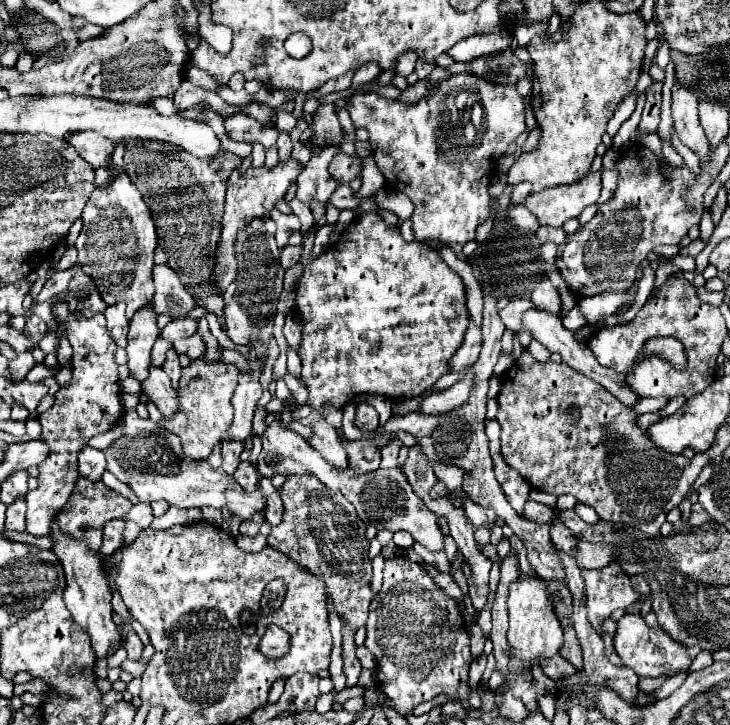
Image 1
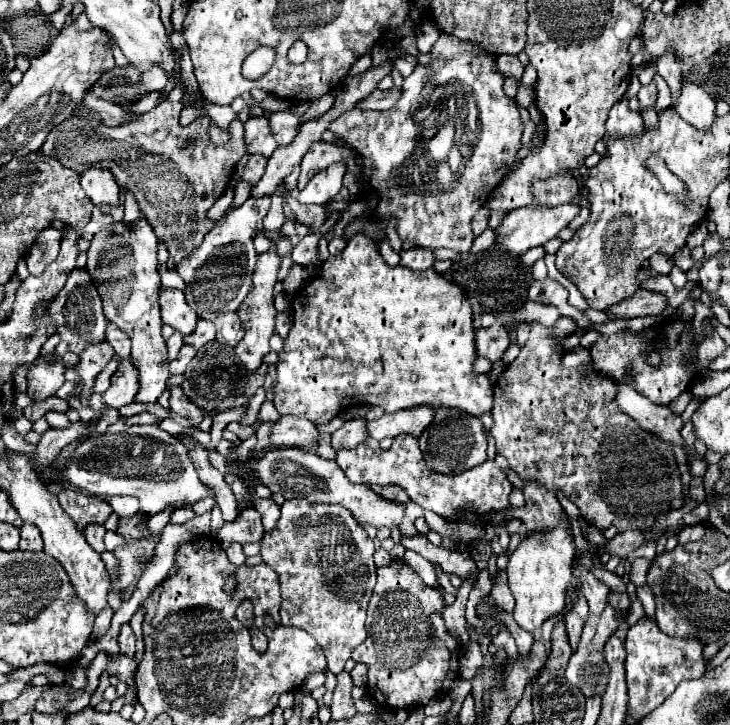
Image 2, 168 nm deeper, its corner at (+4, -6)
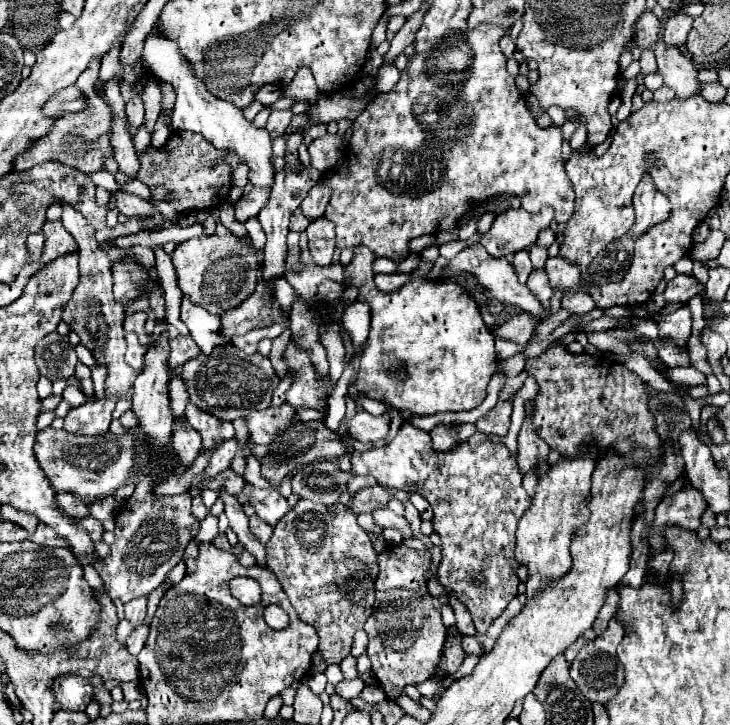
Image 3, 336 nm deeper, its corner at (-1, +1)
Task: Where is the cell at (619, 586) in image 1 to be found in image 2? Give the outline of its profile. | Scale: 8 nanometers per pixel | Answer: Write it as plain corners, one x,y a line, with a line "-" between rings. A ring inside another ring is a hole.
606,603
606,609
600,615
592,615
590,613
586,623
584,623
578,649
570,657
570,663
568,663
568,669
566,669
566,681
570,681
574,687
578,687
586,697
588,695
602,695
604,689
606,689
606,683
608,683
608,665
604,661
604,643
616,631
620,619
622,617
616,613
616,609
610,603

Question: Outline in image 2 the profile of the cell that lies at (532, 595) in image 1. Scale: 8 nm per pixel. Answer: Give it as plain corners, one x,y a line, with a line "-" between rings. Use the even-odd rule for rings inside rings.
560,523
556,529
552,529
550,533
530,533
528,537
524,537
518,545
518,549
510,555
510,563
508,563
508,587
516,599
516,607
512,611
514,621
518,623
518,627
522,627
524,631
536,631
538,627
542,627
542,623
546,623
546,619
552,619
556,615
560,615
564,611
564,591
568,587
568,583
572,581
572,557
576,553
574,547
574,539
568,531
568,527
564,523

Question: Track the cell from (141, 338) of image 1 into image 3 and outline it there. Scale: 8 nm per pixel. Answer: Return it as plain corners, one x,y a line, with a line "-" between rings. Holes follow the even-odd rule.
115,398
89,400
79,408
73,408
65,418
65,430
71,434
89,434
99,436
109,430
111,412
115,408

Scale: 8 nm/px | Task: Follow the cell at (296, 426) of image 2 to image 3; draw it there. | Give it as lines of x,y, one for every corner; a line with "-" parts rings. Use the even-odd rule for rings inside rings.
287,402
281,406
271,406
263,412
249,412
249,416
245,418
249,428
249,438
255,444
271,444
291,426
293,416
295,410

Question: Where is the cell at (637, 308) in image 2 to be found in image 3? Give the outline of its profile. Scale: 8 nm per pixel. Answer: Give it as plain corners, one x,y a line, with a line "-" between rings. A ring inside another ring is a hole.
681,274
667,284
665,296
667,302
689,302
699,292
703,292
703,284
693,274

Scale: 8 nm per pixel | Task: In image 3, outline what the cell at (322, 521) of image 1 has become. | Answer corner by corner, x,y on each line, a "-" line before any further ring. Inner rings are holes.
337,504
327,516
309,516
313,508
305,506
305,510
287,512
273,530
267,548
267,568
275,572
281,582
287,598
293,608
299,612
299,618
311,624
319,634
319,652
327,664
339,664
349,652
353,644
353,634
363,628
373,610
375,600
375,576
377,568
377,552
371,546
367,532
357,524
357,516
345,506

